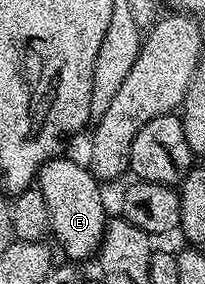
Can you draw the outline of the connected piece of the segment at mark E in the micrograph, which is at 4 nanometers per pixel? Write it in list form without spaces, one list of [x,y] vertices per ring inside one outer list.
[[[57,157],[47,159],[40,167],[38,176],[38,186],[42,193],[42,198],[46,200],[46,209],[50,212],[50,225],[52,226],[50,235],[54,240],[55,246],[64,250],[65,260],[80,261],[76,259],[88,259],[97,254],[100,249],[100,242],[104,240],[104,228],[108,225],[110,218],[109,212],[104,212],[104,195],[100,192],[102,187],[101,180],[92,174],[87,166],[84,167],[80,163],[75,163],[72,159],[64,159],[65,157]]]

